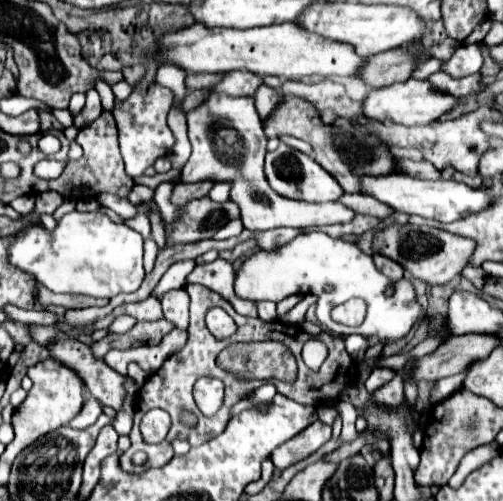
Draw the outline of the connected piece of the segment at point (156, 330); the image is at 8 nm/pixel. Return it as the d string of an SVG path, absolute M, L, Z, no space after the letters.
M166 319L162 321L146 321L146 323L136 323L128 333L116 335L110 333L104 339L96 341L92 345L92 353L96 357L104 357L110 349L130 349L130 347L140 347L140 345L158 345L166 333L174 329L172 323Z

